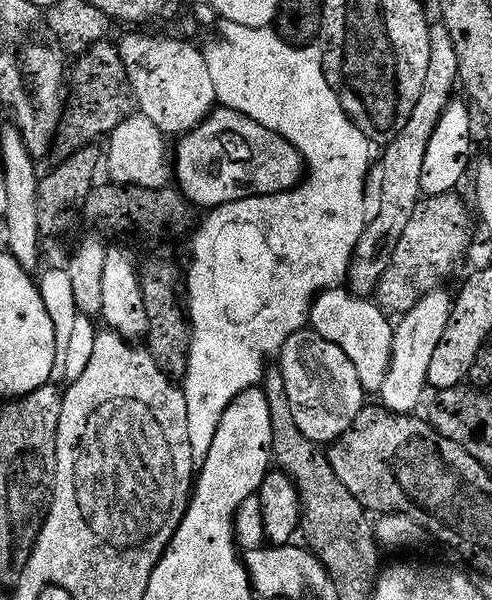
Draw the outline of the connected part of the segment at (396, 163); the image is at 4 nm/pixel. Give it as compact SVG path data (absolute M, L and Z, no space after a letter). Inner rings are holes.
M434 23L430 26L430 62L428 75L424 78L424 91L404 127L392 140L385 142L382 153L382 178L380 178L380 212L367 224L360 243L356 243L354 258L350 261L350 270L345 284L351 294L358 298L373 298L378 284L390 266L390 253L400 243L408 222L412 220L412 211L416 211L424 194L420 187L420 174L424 171L424 155L428 153L428 143L432 131L440 123L444 111L455 96L454 88L459 88L458 60L456 47L452 47L452 35L446 26ZM454 93L454 94L453 94Z

